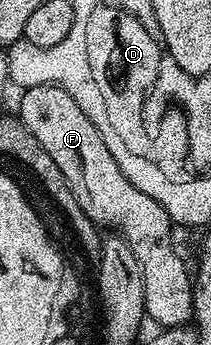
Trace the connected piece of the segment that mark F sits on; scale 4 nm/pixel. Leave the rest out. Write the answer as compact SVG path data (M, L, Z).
M42 84L26 89L20 96L23 97L19 100L18 120L57 162L85 214L94 224L114 230L122 236L129 250L133 250L133 258L137 258L143 279L146 319L148 316L156 320L160 329L186 325L193 316L193 276L190 271L187 273L182 258L175 253L169 214L156 200L129 182L127 175L117 166L113 154L109 154L97 126L89 122L85 110L73 102L64 88L56 84Z

